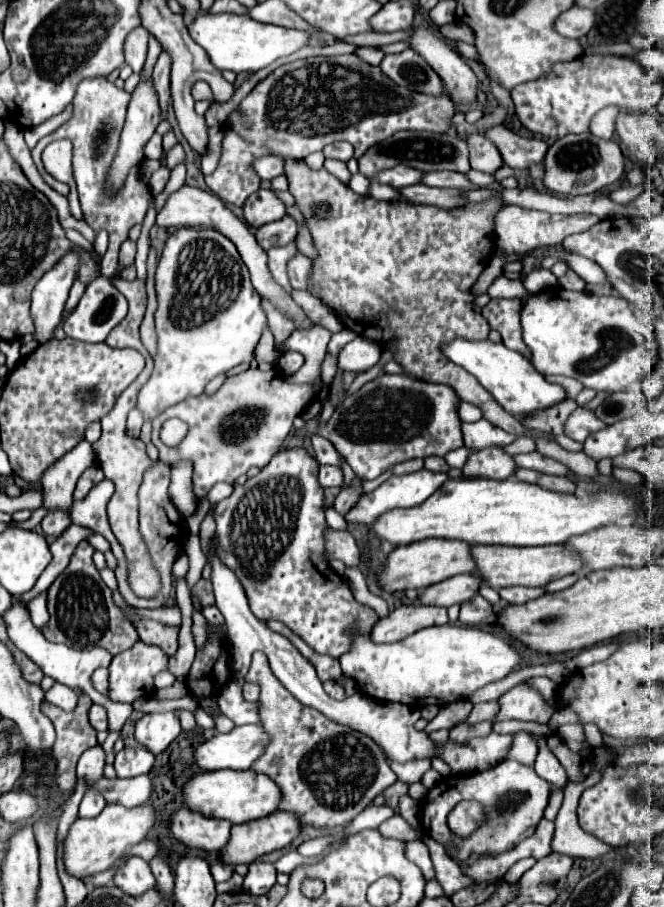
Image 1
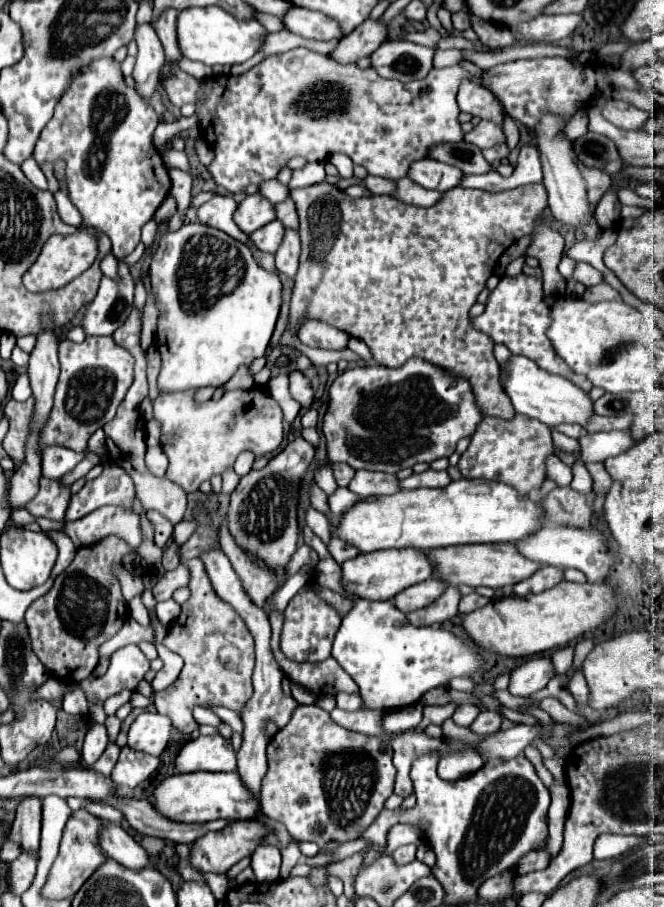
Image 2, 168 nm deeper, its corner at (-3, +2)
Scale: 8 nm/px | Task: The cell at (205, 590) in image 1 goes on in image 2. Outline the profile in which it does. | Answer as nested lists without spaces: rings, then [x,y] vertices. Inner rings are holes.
[[[193,559],[185,565],[191,569],[191,581],[188,584],[190,597],[183,603],[179,619],[169,627],[167,637],[163,639],[163,645],[169,651],[181,655],[185,665],[175,683],[171,683],[165,691],[155,693],[155,707],[161,715],[169,717],[173,727],[177,727],[181,733],[193,733],[199,727],[199,723],[193,719],[193,707],[227,707],[235,713],[241,713],[253,695],[251,673],[255,665],[255,653],[253,637],[245,629],[245,623],[217,597],[217,593],[213,593],[201,561]]]

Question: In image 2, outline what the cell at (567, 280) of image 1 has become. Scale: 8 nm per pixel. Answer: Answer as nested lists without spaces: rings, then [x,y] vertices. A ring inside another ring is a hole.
[[[577,263],[573,279],[579,281],[579,283],[583,283],[585,287],[593,287],[593,285],[603,283],[603,275],[597,269],[593,269],[589,263]]]

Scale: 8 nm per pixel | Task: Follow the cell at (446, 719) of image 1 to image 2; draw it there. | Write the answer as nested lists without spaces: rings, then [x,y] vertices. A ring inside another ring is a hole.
[[[459,705],[457,713],[453,715],[453,721],[457,725],[461,725],[461,727],[469,727],[475,721],[477,715],[479,715],[479,707],[477,705]]]

